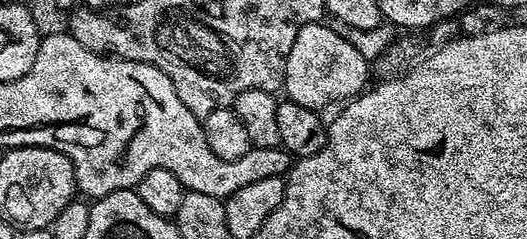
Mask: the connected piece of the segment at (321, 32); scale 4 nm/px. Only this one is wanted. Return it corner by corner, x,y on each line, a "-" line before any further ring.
323,22
308,23
302,29
298,29
298,37
290,49
290,57
286,61
286,73
284,74
283,90
287,98
293,99
298,105
309,107
311,111
323,112
324,107
331,103
335,105
343,104
345,101
351,101
365,90
368,75
370,79
370,63
364,59
358,49
354,47
343,34
339,35
335,31
337,28
324,27

